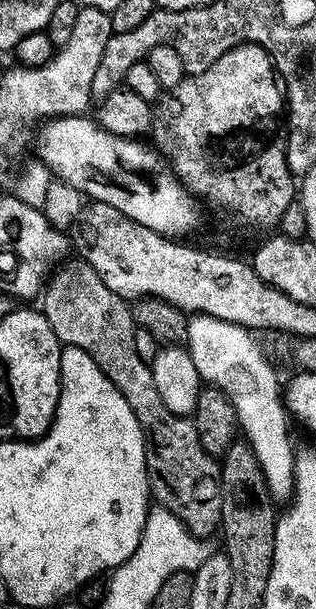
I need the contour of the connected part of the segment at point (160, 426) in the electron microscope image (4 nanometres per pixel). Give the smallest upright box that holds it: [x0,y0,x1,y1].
[40,258,221,526]

